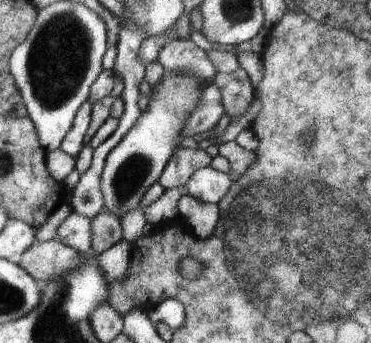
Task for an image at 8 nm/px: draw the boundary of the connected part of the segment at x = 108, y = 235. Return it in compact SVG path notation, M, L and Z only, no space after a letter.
M104 206L100 210L90 220L92 230L90 247L95 251L96 256L121 240L118 217L114 217L114 213L106 211Z

